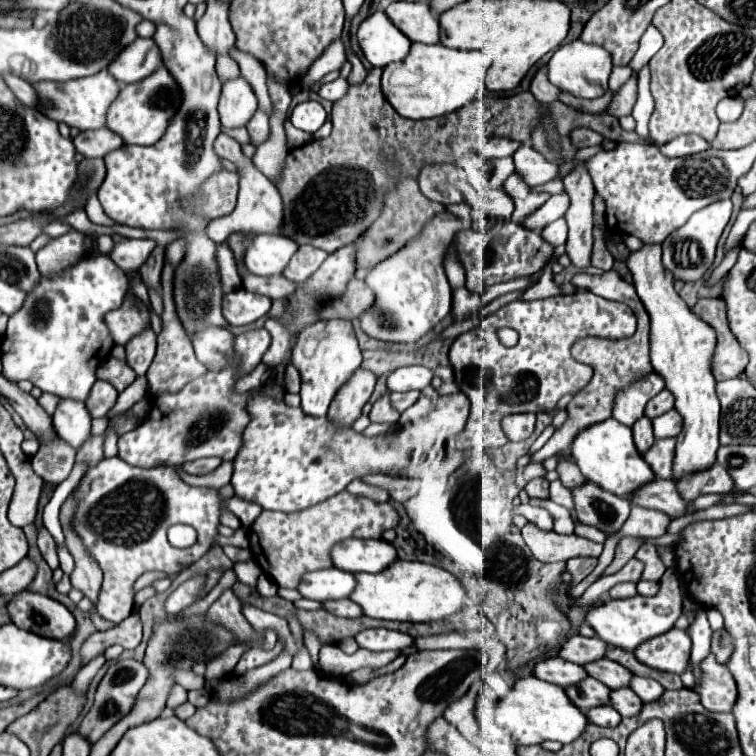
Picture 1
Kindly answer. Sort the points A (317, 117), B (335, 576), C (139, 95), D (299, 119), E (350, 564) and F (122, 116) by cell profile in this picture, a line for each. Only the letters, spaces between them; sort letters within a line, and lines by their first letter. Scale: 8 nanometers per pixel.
A D
B
C F
E

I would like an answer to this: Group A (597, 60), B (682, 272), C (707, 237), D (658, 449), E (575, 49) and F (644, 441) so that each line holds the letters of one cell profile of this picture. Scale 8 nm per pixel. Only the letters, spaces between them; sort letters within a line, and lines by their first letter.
A E
B C
D
F

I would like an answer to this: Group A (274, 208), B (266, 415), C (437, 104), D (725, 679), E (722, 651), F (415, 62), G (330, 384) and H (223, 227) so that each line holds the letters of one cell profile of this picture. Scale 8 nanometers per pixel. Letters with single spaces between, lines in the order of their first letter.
A H
B
C F
D
E
G

